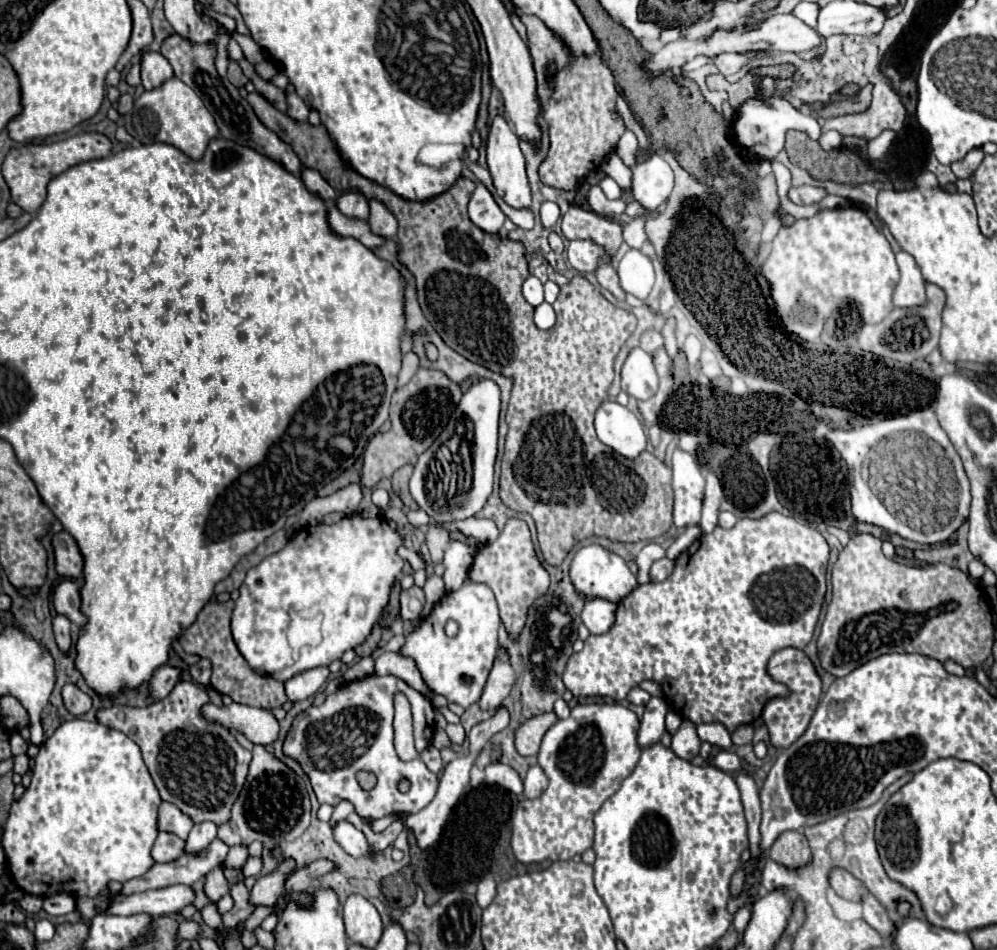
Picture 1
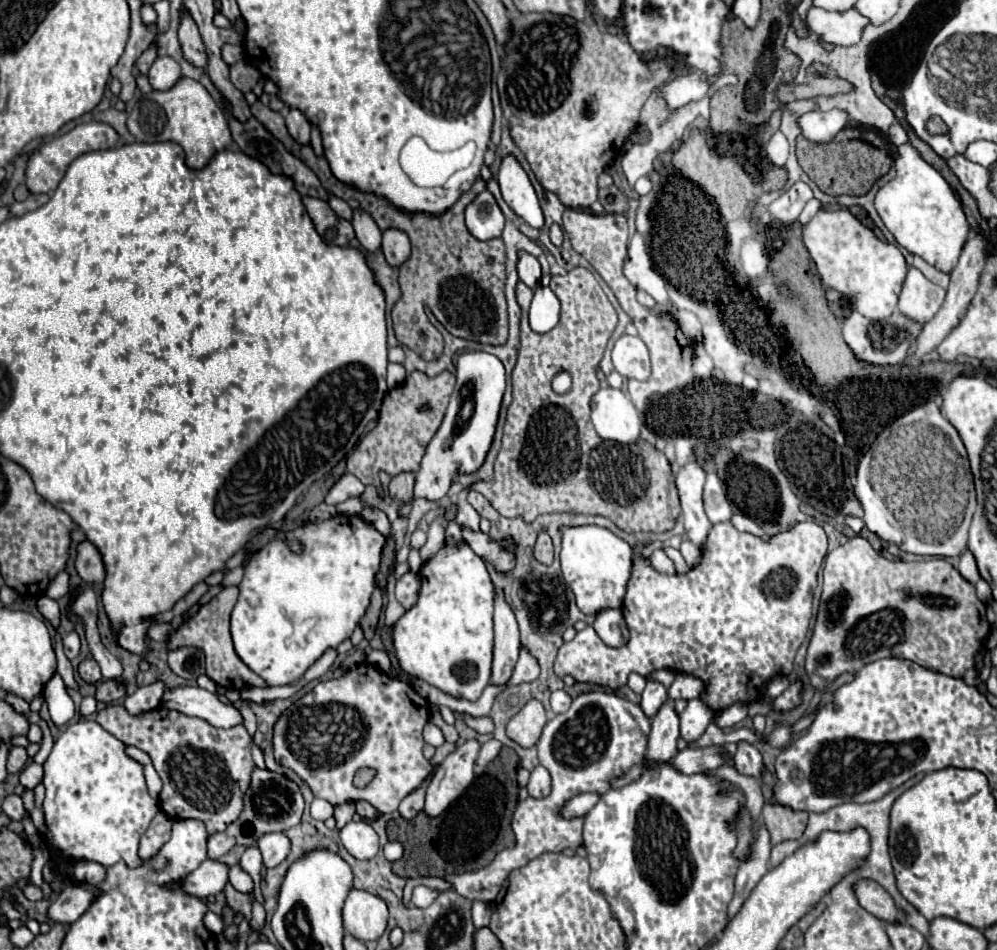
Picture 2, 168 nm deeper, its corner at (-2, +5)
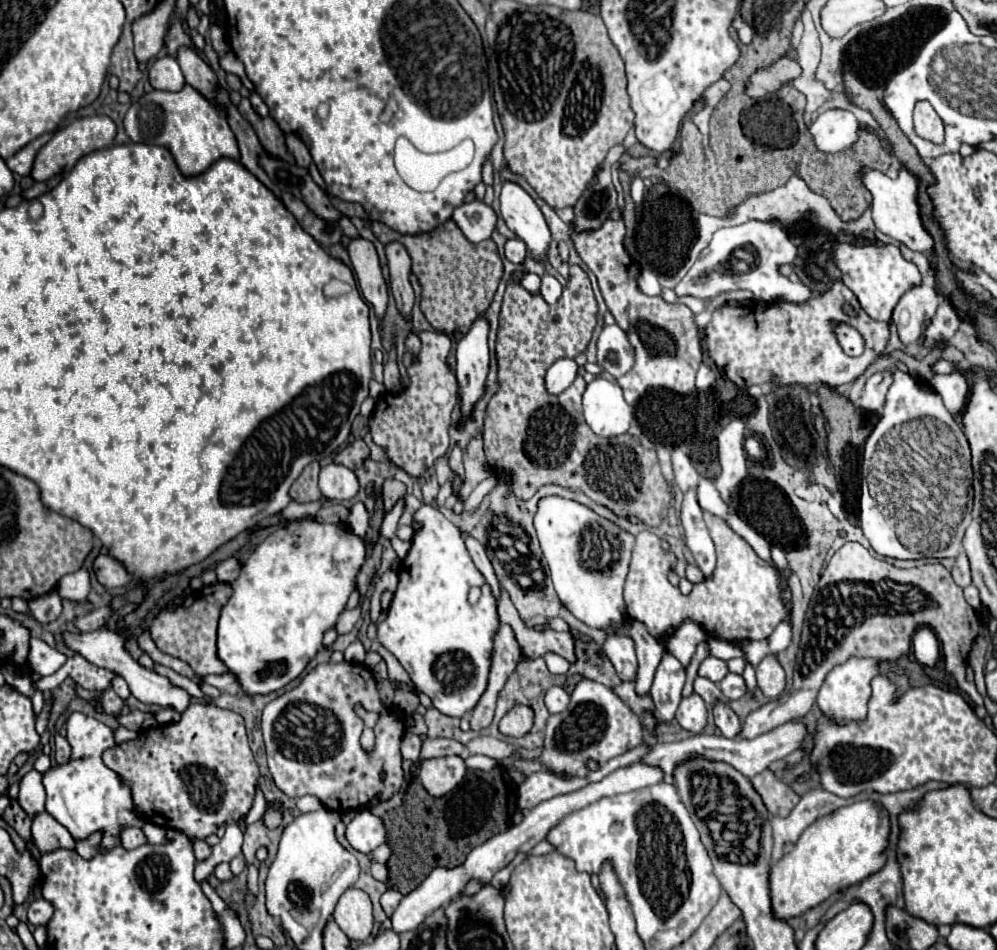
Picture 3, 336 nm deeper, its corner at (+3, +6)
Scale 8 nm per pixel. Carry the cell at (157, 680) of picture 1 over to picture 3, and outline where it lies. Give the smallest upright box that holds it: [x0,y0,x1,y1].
[100,688,126,714]

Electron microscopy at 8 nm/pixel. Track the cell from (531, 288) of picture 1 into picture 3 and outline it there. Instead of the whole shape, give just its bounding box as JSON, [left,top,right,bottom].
[504,240,528,264]

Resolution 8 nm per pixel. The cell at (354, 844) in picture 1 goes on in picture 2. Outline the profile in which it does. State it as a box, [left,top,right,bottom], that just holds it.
[339,821,379,859]

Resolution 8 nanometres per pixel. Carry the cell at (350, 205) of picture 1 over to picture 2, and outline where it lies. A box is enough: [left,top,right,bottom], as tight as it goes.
[351,209,381,253]

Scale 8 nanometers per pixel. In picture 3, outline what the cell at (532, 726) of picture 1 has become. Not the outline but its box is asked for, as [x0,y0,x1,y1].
[500,704,534,738]

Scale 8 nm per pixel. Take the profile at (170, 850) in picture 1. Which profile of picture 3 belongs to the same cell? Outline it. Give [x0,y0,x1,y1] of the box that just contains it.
[122,828,146,850]

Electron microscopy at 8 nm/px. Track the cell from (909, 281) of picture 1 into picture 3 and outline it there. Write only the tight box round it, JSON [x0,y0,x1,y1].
[892,282,942,344]

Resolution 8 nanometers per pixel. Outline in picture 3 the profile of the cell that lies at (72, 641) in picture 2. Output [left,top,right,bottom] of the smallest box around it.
[28,640,66,676]

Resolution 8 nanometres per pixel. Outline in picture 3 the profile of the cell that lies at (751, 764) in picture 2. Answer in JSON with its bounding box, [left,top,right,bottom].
[714,702,742,740]

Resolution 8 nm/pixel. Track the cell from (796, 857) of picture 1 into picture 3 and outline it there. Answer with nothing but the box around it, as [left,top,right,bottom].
[752,770,800,816]

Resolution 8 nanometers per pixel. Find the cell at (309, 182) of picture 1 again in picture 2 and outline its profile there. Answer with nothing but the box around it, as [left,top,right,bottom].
[329,197,353,221]

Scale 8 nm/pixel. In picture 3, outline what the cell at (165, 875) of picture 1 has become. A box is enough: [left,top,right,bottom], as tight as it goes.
[28,900,54,926]

